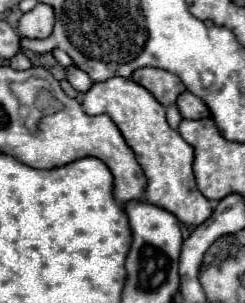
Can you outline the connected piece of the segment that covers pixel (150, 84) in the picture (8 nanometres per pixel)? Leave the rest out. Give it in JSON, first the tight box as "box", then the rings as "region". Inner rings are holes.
{"box":[132,68,186,106],"region":[[[140,68],[132,74],[132,80],[142,84],[162,106],[174,104],[178,94],[186,92],[182,80],[176,74],[162,68]]]}

